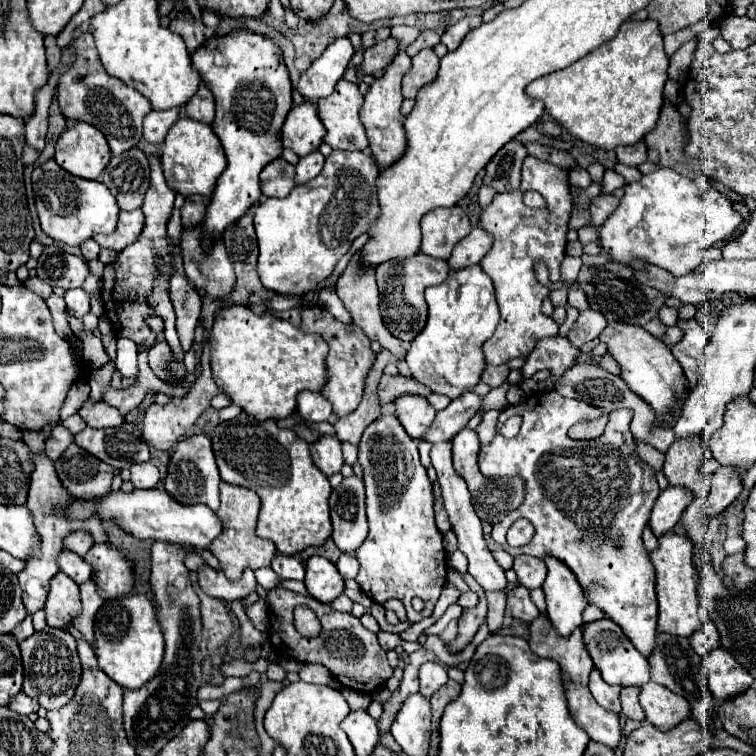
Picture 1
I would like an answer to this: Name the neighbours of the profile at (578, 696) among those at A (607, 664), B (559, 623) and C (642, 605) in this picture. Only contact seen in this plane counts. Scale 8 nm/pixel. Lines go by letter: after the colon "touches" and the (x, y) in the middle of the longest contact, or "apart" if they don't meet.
A: apart
B: apart
C: apart

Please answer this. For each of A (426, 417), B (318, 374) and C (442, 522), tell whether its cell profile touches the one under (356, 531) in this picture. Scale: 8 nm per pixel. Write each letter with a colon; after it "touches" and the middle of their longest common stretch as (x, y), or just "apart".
A: apart
B: apart
C: apart

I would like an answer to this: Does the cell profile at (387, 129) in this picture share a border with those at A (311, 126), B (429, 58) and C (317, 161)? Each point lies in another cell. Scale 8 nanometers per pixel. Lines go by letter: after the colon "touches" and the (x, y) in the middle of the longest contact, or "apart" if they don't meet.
A: apart
B: touches (403, 78)
C: apart

